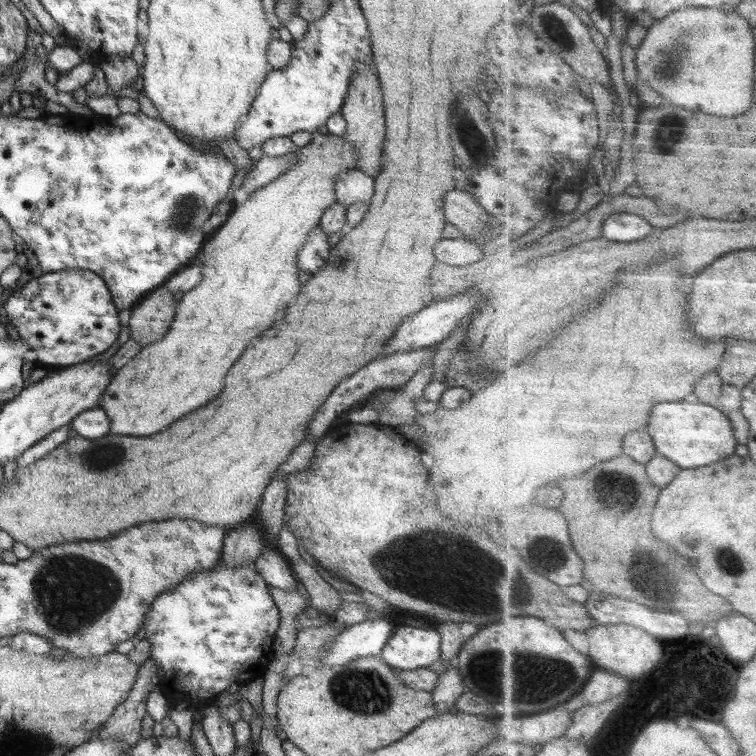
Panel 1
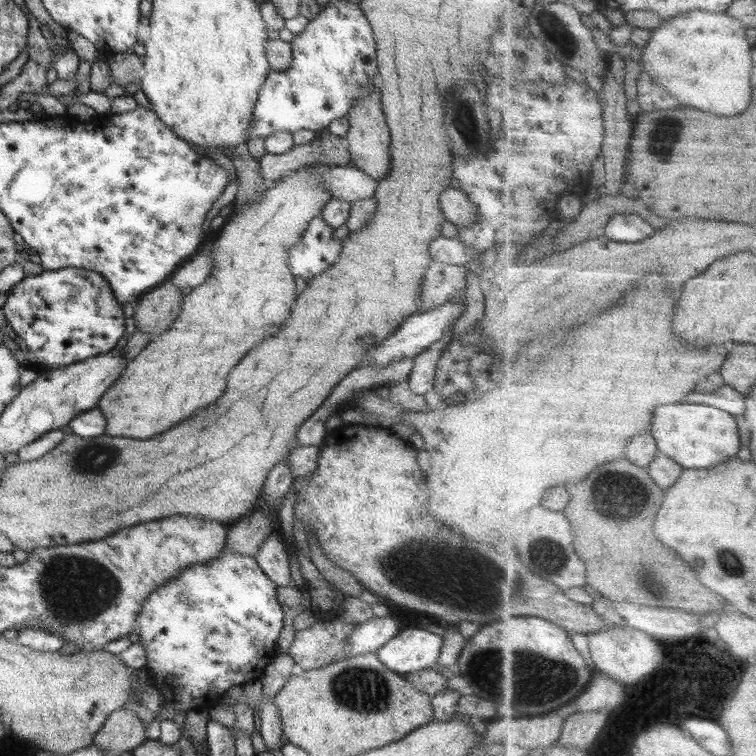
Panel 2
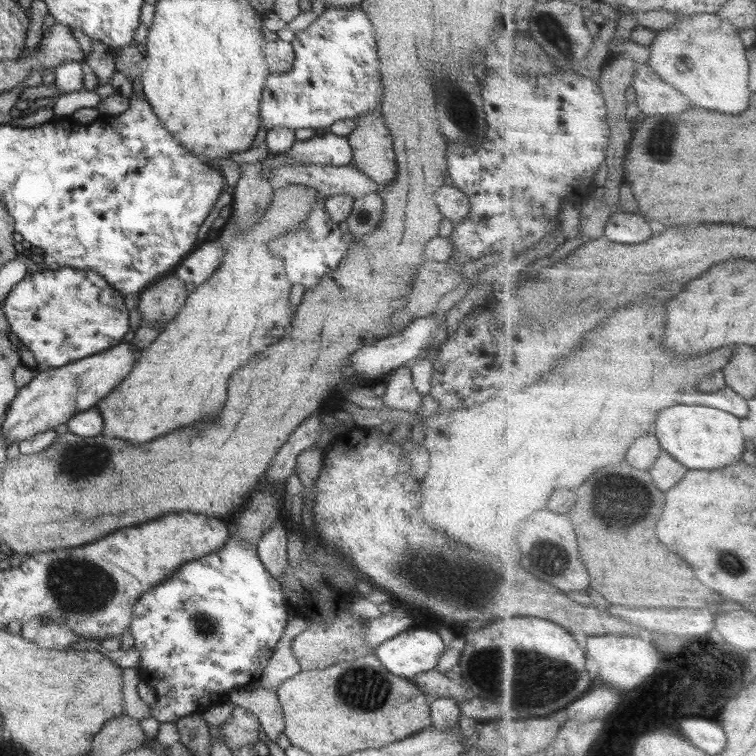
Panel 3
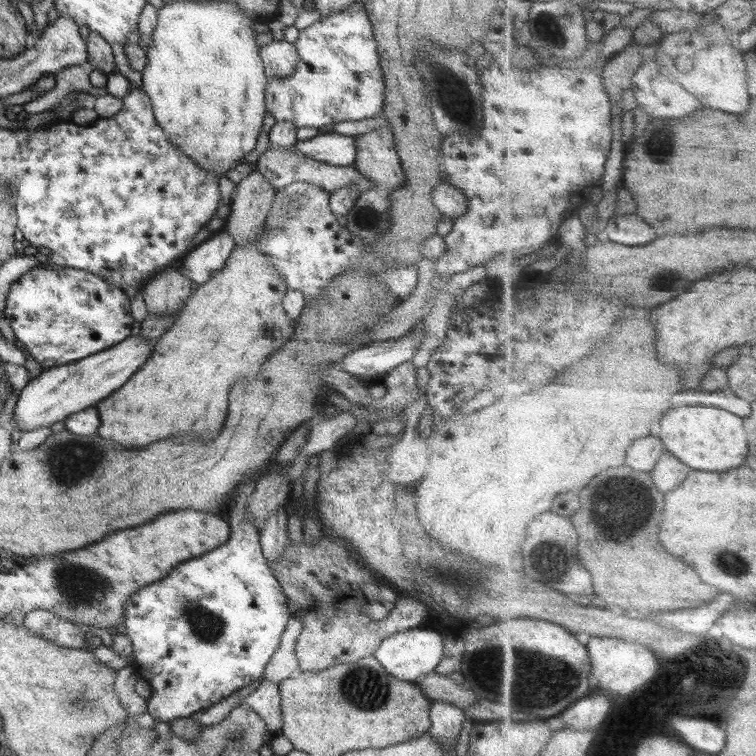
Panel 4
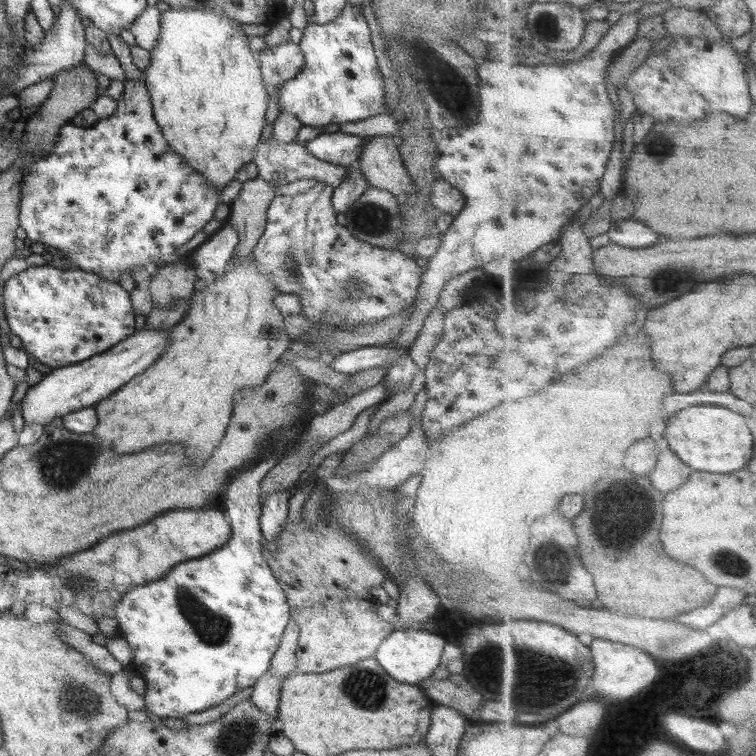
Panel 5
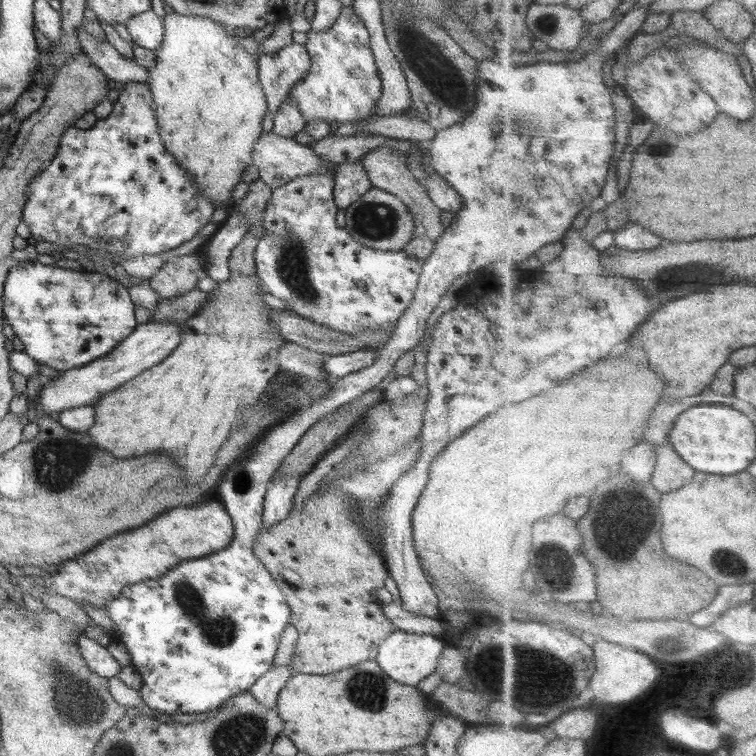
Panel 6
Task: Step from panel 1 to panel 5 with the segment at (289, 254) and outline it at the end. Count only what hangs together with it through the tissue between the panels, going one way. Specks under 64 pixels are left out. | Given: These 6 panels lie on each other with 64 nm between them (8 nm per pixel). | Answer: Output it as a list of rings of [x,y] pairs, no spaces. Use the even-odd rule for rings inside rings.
[[[252,252],[252,260],[246,262],[238,262],[236,257],[231,260],[230,270],[216,278],[211,283],[207,283],[205,287],[196,290],[191,296],[191,303],[189,304],[187,313],[184,318],[176,323],[169,334],[169,345],[165,351],[156,359],[154,364],[151,364],[144,372],[135,376],[130,382],[127,382],[119,391],[113,392],[110,396],[106,397],[104,401],[94,406],[94,411],[98,417],[97,427],[91,432],[95,434],[98,439],[102,440],[104,444],[108,444],[112,450],[120,450],[120,452],[140,452],[144,448],[156,446],[156,444],[166,444],[166,442],[178,442],[190,448],[190,452],[194,454],[196,462],[204,462],[208,460],[208,452],[212,452],[212,448],[216,448],[216,444],[222,440],[228,420],[232,418],[232,404],[234,404],[234,394],[240,388],[256,388],[266,380],[266,374],[276,366],[276,360],[280,358],[280,354],[286,350],[286,346],[292,342],[288,332],[284,332],[284,317],[280,310],[274,303],[274,298],[279,294],[276,287],[271,283],[268,278],[264,278],[264,274],[258,270],[256,261],[254,260]]]

